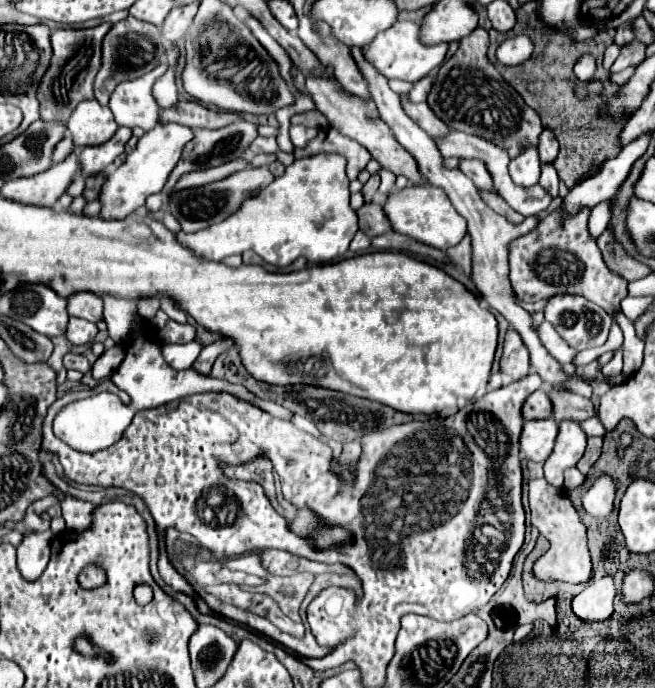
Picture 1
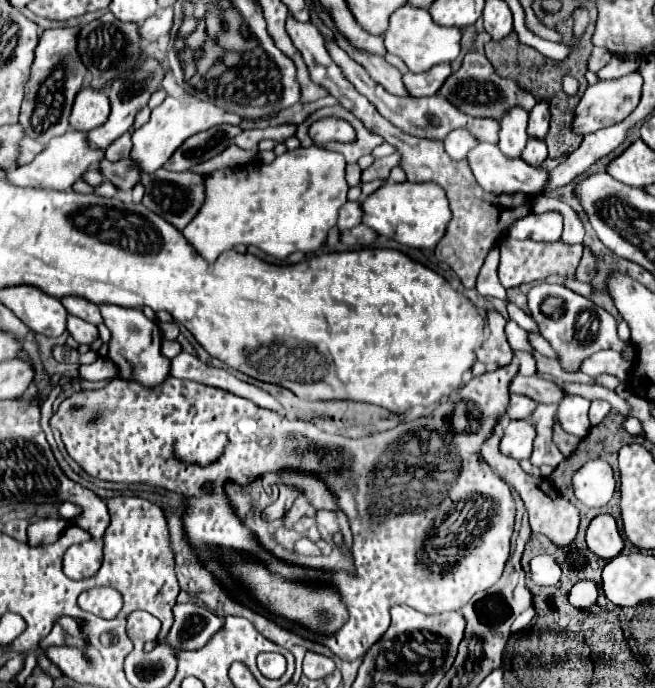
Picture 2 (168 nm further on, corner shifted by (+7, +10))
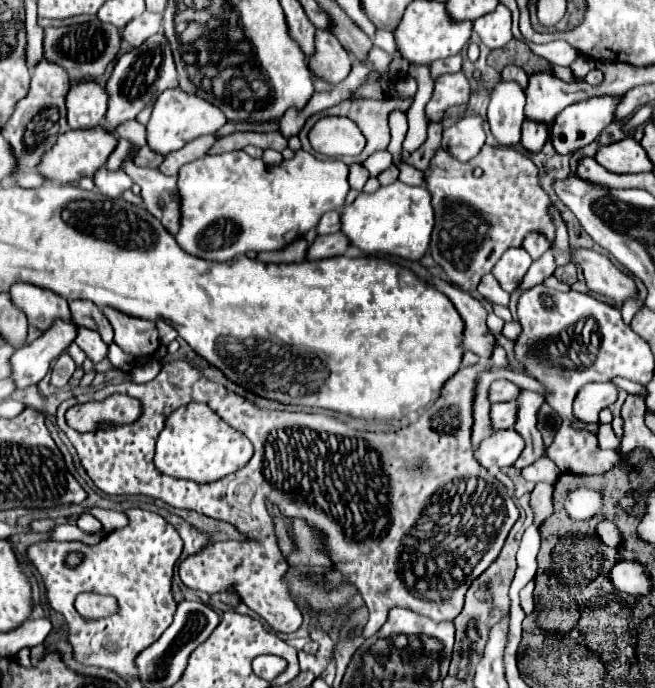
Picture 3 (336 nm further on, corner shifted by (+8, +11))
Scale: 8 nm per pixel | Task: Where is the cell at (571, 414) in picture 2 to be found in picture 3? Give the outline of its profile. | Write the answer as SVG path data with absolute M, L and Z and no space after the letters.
M612 382L586 384L574 398L574 416L584 422L598 422L598 412L616 400L618 392Z

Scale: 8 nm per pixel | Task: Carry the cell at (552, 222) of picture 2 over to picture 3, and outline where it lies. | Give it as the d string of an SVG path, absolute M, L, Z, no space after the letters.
M534 230L534 232L528 232L528 234L526 234L522 246L524 246L524 250L526 250L534 260L538 260L538 258L550 248L550 242L548 242L548 238L546 238L542 232Z

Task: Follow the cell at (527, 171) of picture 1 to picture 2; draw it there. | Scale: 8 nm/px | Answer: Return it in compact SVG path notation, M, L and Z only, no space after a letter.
M509 109L499 119L499 149L505 157L515 159L521 155L527 143L527 119L529 113L525 109Z

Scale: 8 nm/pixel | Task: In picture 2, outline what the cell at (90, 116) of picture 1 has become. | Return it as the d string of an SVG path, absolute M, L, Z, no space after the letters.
M83 87L73 103L73 111L69 117L69 125L75 131L91 131L101 127L109 117L109 99L99 89Z

